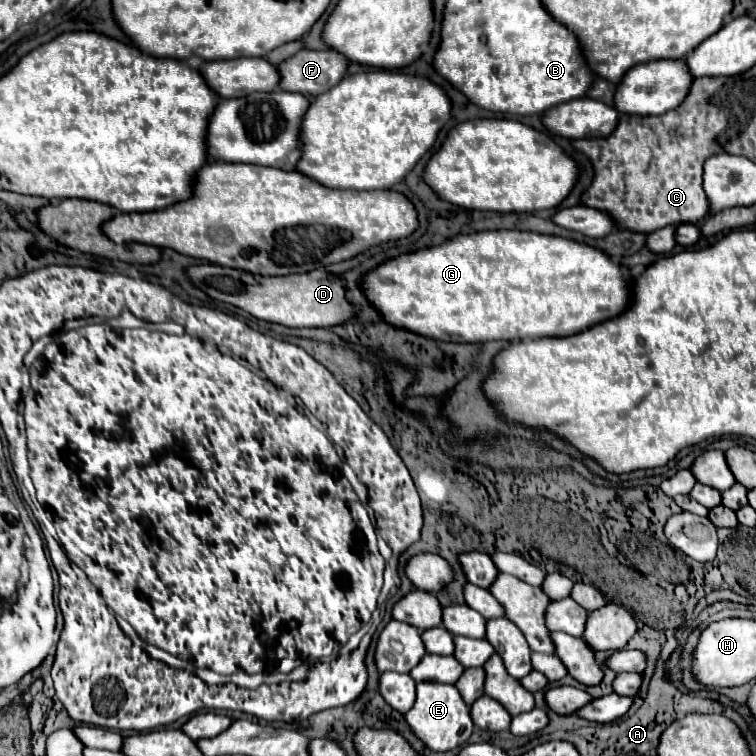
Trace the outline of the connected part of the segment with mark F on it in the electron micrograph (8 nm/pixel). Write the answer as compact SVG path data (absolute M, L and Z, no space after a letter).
M302 48L286 62L278 64L280 88L306 96L318 96L336 86L348 70L348 60L340 52Z

